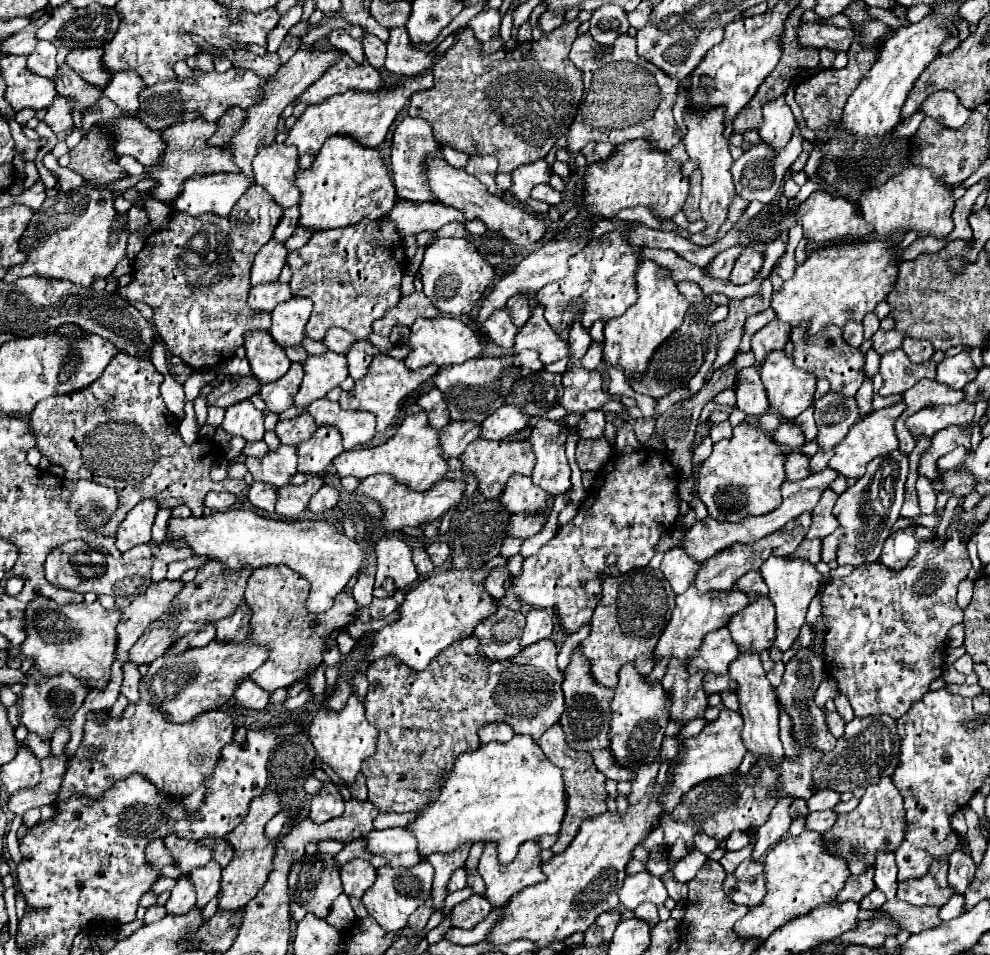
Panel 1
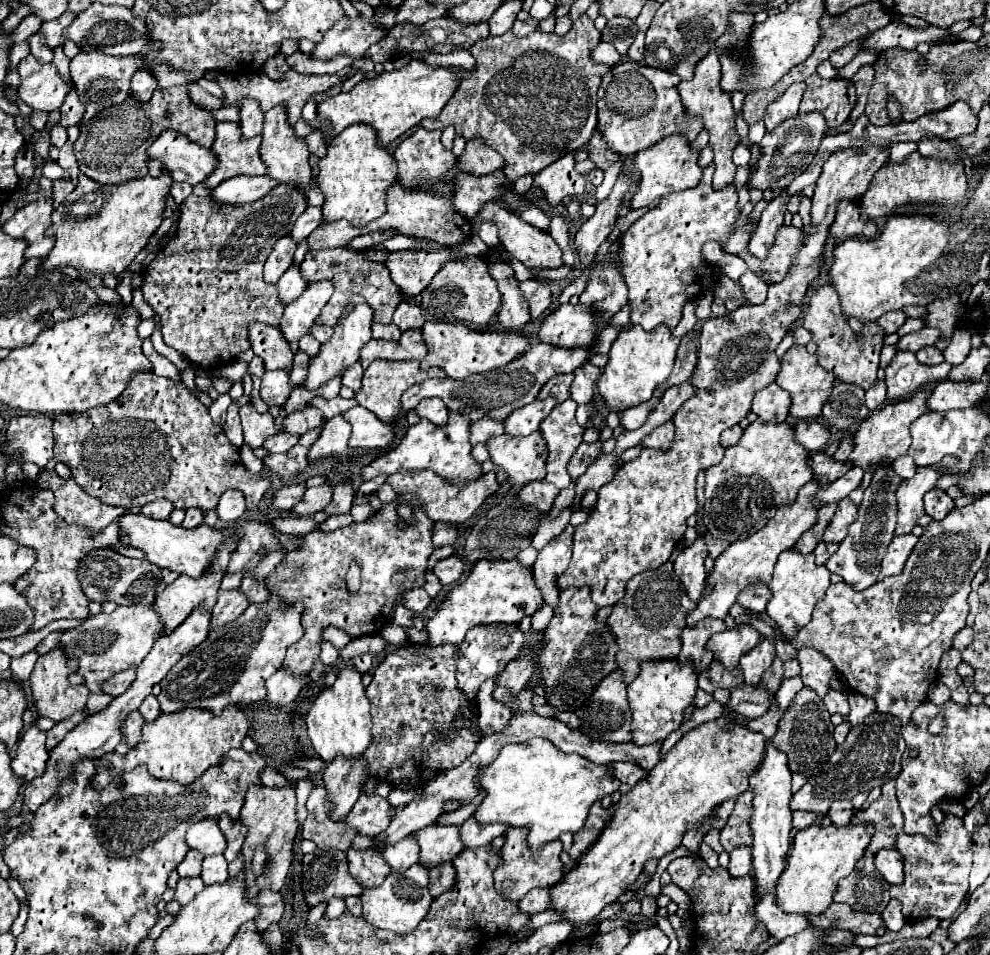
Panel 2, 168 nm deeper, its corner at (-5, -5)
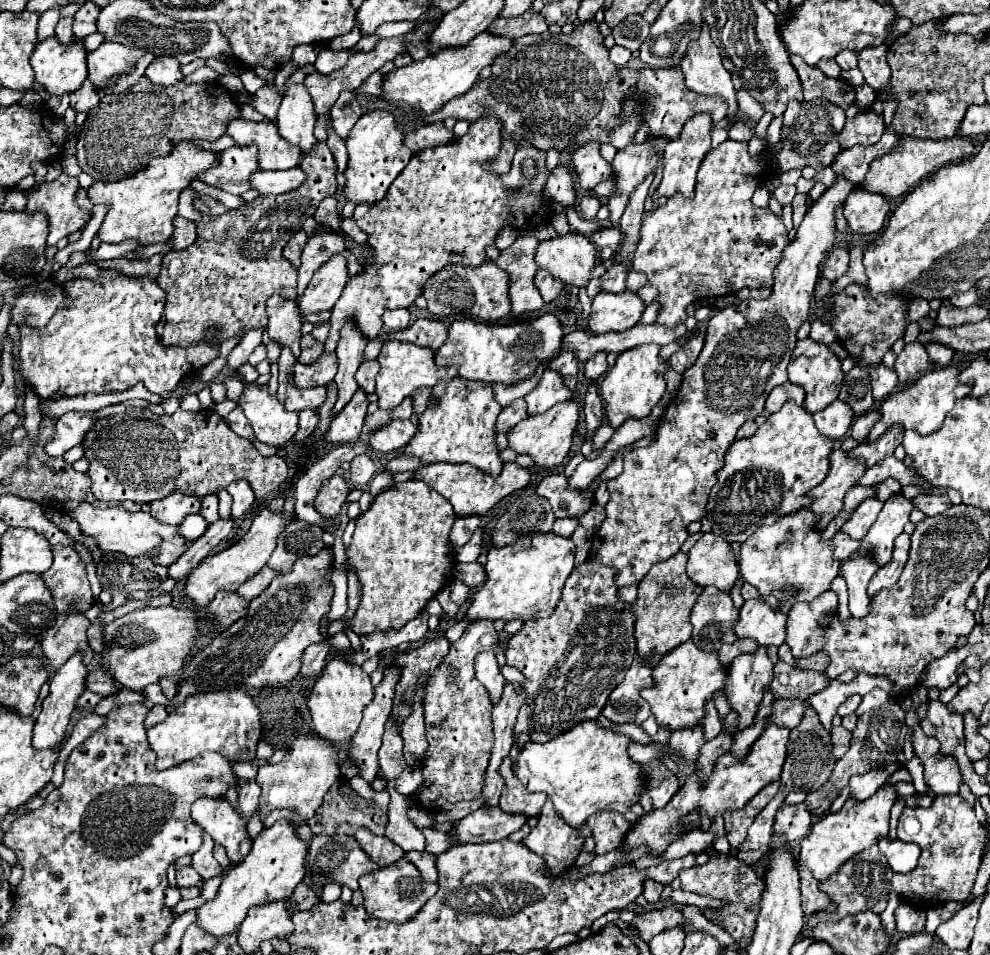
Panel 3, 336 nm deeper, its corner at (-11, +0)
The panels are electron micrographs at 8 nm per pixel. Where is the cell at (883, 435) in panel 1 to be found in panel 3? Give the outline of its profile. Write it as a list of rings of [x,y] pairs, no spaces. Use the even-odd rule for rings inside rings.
[[[953,365],[937,367],[937,369],[931,369],[925,375],[921,375],[917,379],[917,383],[913,383],[911,387],[889,395],[881,405],[883,417],[871,429],[869,441],[875,441],[877,437],[881,437],[895,423],[901,423],[905,429],[917,429],[921,435],[929,435],[935,429],[939,429],[947,411],[953,409],[955,401],[959,397],[967,397],[971,393],[971,383],[959,383],[957,375],[959,375],[959,369]]]

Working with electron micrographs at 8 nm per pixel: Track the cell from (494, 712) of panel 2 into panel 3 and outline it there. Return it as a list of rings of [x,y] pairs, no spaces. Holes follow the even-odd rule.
[[[479,653],[475,657],[475,677],[485,685],[485,689],[491,695],[491,701],[497,703],[503,693],[503,675],[499,671],[499,665],[495,661],[495,653]]]

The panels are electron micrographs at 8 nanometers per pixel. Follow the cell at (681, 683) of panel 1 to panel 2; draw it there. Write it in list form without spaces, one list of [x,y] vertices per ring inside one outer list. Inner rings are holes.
[[[705,618],[705,620],[701,620],[701,624],[697,624],[693,628],[685,628],[681,632],[683,648],[677,656],[677,662],[685,664],[691,658],[697,672],[705,670],[713,662],[713,656],[705,650],[705,644],[715,632],[723,632],[723,630],[725,630],[725,622],[713,620],[713,618]]]

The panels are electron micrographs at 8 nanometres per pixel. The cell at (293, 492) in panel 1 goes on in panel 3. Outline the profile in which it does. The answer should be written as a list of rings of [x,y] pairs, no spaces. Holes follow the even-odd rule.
[[[335,475],[331,479],[327,479],[315,499],[315,509],[319,511],[319,515],[323,515],[325,519],[333,519],[337,517],[337,513],[341,511],[347,495],[349,495],[349,485],[341,475]]]

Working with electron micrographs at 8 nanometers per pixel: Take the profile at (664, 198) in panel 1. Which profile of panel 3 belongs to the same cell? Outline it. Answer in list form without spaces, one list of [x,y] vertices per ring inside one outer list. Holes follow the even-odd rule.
[[[701,113],[701,115],[691,117],[685,123],[681,135],[677,139],[669,141],[669,145],[665,147],[665,153],[663,153],[663,181],[657,187],[657,195],[671,197],[671,195],[681,191],[683,197],[691,197],[695,193],[697,169],[699,169],[699,165],[701,165],[701,161],[703,161],[703,157],[707,155],[709,149],[711,149],[711,115]]]

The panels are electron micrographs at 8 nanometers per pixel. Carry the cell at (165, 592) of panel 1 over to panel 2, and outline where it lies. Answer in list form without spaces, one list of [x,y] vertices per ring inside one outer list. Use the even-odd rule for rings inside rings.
[[[231,538],[217,554],[211,570],[207,574],[203,574],[201,578],[191,578],[191,576],[179,576],[173,584],[169,584],[161,594],[155,596],[153,602],[153,610],[157,612],[157,616],[161,616],[161,624],[165,624],[165,634],[173,632],[181,622],[185,622],[185,618],[197,610],[197,608],[213,608],[215,600],[217,600],[217,590],[221,584],[221,578],[227,572],[227,564],[229,564],[229,554],[235,550],[235,540]]]

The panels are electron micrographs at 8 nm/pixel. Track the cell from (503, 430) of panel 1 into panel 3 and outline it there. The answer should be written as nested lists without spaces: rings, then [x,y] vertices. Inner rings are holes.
[[[543,371],[539,385],[535,387],[535,391],[531,391],[525,401],[527,401],[527,411],[529,415],[539,415],[543,411],[547,411],[549,407],[553,407],[555,403],[561,401],[569,401],[573,397],[571,389],[565,387],[563,377],[557,371]]]

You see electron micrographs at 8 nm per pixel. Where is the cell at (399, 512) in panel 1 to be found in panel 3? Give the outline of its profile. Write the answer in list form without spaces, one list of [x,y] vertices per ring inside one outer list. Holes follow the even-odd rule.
[[[431,463],[431,465],[425,465],[423,469],[415,471],[415,479],[425,481],[431,489],[441,493],[453,505],[453,509],[459,517],[467,517],[467,515],[485,515],[503,497],[511,495],[517,489],[527,487],[529,481],[531,481],[531,469],[519,467],[517,463],[507,463],[499,477],[491,477],[491,475],[479,471],[477,467],[471,467],[467,463],[463,463],[463,465]]]

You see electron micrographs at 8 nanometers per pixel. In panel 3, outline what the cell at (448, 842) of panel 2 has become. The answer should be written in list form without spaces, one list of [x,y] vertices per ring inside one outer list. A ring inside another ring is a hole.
[[[481,807],[461,819],[451,835],[457,837],[459,843],[487,843],[509,837],[525,823],[525,813],[503,813],[501,807]]]

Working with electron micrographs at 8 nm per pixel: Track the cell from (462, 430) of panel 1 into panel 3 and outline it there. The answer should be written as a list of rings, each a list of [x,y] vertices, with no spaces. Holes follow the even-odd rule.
[[[515,399],[515,403],[507,405],[499,419],[497,419],[497,433],[503,433],[503,431],[509,431],[513,429],[519,421],[527,419],[527,405],[525,405],[525,399]]]

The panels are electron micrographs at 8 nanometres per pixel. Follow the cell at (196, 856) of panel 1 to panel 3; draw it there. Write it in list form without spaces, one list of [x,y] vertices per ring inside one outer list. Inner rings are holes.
[[[201,797],[191,807],[191,817],[223,845],[233,865],[239,865],[251,851],[251,837],[247,833],[247,817],[241,815],[225,797]]]

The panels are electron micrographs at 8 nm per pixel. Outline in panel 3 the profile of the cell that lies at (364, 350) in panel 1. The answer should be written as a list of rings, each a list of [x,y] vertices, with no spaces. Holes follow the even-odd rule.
[[[417,319],[415,323],[411,323],[407,329],[403,331],[395,331],[395,333],[383,333],[385,341],[397,339],[397,341],[407,341],[407,343],[415,343],[421,347],[429,347],[429,349],[439,349],[445,339],[447,339],[447,331],[449,325],[437,319]]]

